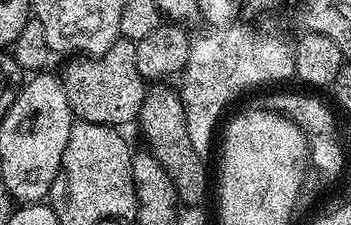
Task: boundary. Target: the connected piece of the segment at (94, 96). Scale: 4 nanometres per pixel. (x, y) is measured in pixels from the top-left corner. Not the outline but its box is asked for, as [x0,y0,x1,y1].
[62,38,146,128]

